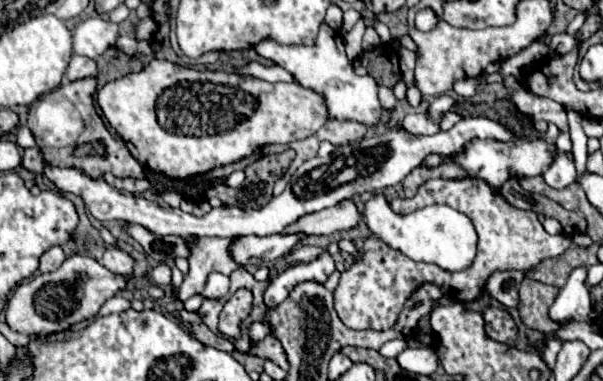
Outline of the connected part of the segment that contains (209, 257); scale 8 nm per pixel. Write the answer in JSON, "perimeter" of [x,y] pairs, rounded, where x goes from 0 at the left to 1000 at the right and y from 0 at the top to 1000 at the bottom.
{"perimeter":[[[323,625],[327,640],[313,672],[313,719],[303,730],[297,751],[297,787],[307,793],[310,782],[333,772],[350,714],[383,719],[393,693],[380,677],[380,630],[360,625]]]}

